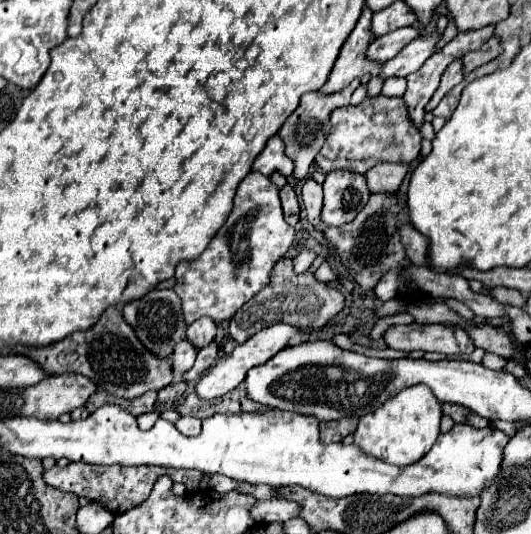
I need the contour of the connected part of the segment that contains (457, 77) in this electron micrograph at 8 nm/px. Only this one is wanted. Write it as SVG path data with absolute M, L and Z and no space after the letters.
M457 59L457 61L453 61L447 69L445 69L445 73L443 73L443 77L441 77L441 83L439 83L439 87L437 87L437 91L435 91L435 95L431 97L431 101L427 103L427 111L433 111L435 107L437 107L437 103L443 99L443 95L451 89L451 87L455 87L457 83L461 83L463 81L463 63L461 63L461 59Z

